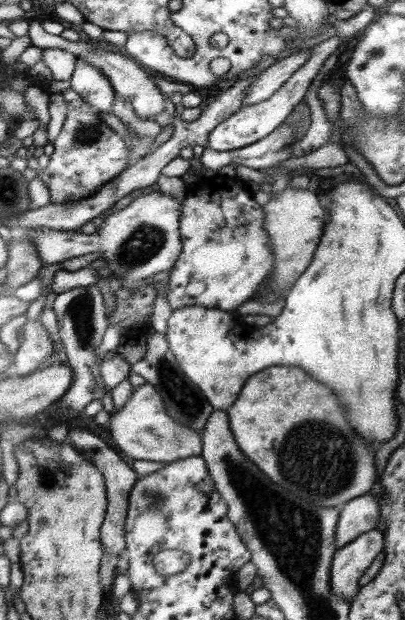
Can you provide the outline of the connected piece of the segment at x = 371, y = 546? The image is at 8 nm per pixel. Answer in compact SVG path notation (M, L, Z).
M374 528L339 548L330 568L330 585L334 595L351 602L359 591L358 580L383 551L385 535Z

